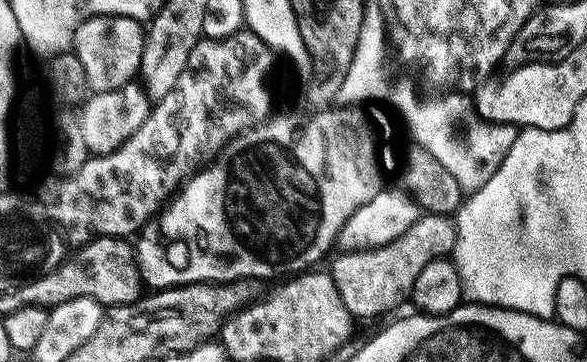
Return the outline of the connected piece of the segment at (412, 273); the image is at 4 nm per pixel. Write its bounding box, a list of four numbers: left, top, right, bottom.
[330,213,456,319]

